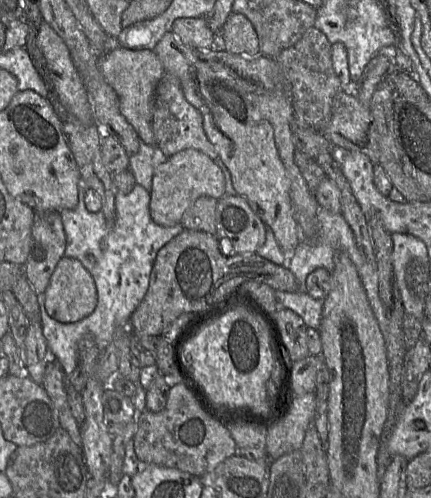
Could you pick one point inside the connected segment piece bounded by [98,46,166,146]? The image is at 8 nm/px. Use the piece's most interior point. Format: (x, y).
(134, 74)

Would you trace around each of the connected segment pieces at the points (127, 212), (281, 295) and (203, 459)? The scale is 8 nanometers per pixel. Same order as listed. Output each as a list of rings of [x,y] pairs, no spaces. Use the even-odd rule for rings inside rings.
[[[78,182],[78,204],[74,209],[60,211],[66,235],[66,257],[77,259],[91,274],[97,290],[97,306],[86,318],[75,323],[61,323],[51,318],[45,308],[45,295],[38,294],[40,322],[50,356],[60,366],[64,375],[69,375],[78,366],[78,341],[85,334],[92,334],[100,350],[112,342],[119,328],[128,328],[131,314],[143,300],[148,286],[151,270],[158,251],[170,240],[179,235],[184,227],[179,223],[164,227],[154,223],[150,216],[150,192],[139,184],[132,191],[115,195],[115,221],[108,223],[102,211],[89,212],[84,197],[87,187]],[[93,255],[95,263],[88,259]]]
[[[276,291],[276,299],[281,307],[297,313],[307,327],[319,330],[324,300],[312,298],[305,292]]]
[[[184,382],[170,387],[163,410],[152,412],[145,409],[138,412],[136,419],[133,442],[141,464],[176,468],[201,477],[237,452],[228,428],[202,406]]]

